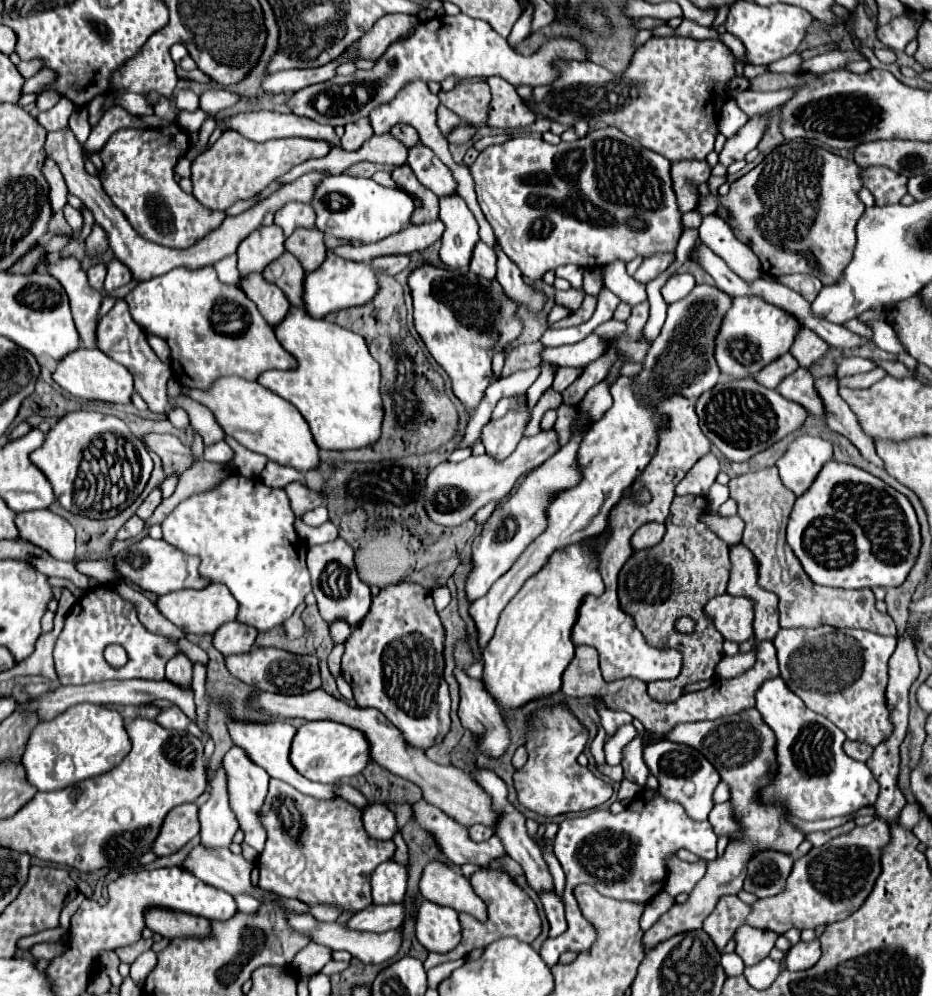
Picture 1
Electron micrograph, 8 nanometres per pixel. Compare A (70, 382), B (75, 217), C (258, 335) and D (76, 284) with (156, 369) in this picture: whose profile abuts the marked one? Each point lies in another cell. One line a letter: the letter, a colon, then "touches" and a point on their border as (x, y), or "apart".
A: touches (119, 364)
B: apart
C: touches (133, 318)
D: touches (95, 333)

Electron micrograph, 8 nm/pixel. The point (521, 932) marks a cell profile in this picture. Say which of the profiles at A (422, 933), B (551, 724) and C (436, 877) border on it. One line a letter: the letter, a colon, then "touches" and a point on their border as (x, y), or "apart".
A: touches (458, 940)
B: apart
C: touches (481, 900)

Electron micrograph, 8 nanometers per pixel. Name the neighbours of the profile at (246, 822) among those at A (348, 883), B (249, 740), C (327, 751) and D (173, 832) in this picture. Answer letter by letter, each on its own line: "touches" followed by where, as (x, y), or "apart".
A: touches (260, 817)
B: touches (252, 760)
C: apart
D: apart

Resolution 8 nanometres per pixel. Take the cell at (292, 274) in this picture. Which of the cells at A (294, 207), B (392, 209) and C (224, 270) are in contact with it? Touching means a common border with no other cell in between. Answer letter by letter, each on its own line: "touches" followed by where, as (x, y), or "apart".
A: apart
B: apart
C: apart

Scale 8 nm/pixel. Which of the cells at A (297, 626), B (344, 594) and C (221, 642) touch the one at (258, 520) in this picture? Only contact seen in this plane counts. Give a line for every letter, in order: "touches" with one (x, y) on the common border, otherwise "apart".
A: touches (293, 613)
B: touches (308, 569)
C: touches (248, 624)

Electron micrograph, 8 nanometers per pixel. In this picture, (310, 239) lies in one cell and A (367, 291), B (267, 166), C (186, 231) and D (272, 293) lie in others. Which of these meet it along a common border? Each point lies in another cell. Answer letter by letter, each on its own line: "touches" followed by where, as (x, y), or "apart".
A: touches (319, 265)
B: apart
C: apart
D: apart

